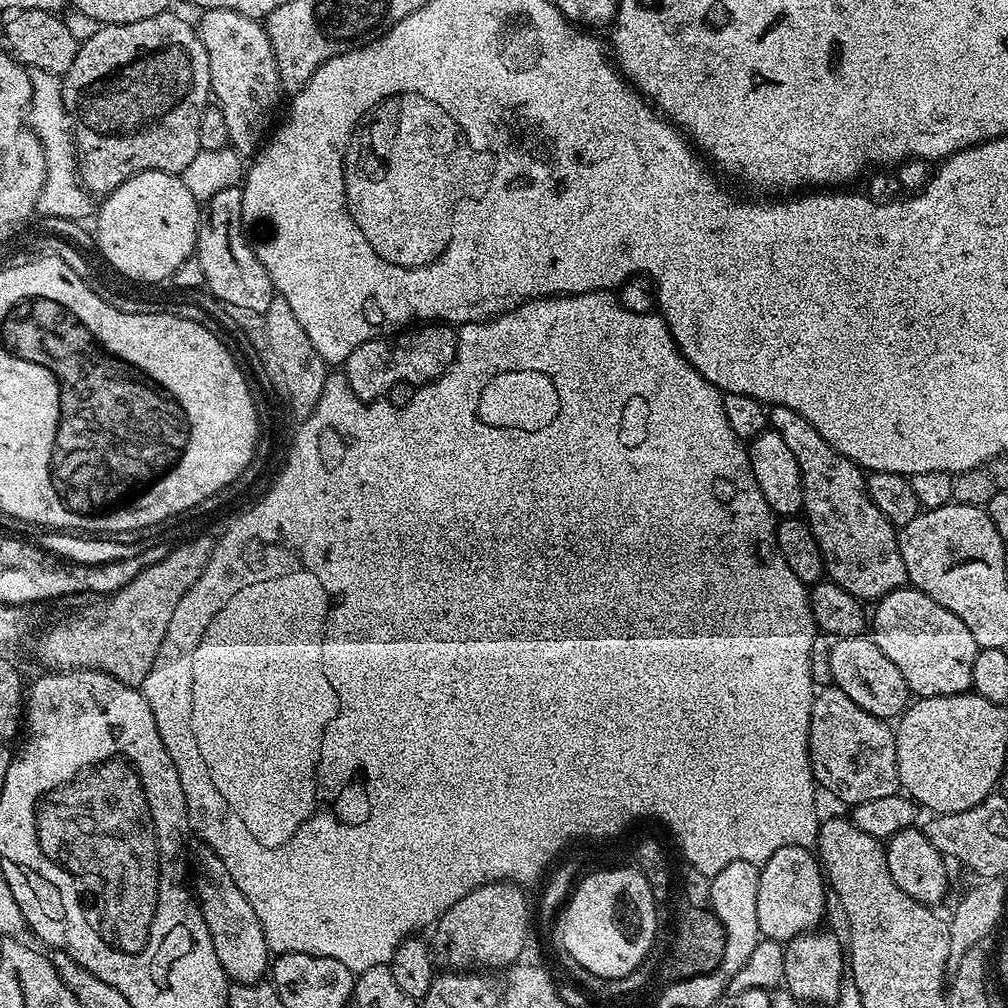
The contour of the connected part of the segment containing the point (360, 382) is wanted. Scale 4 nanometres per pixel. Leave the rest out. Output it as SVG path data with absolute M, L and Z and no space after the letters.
M428 322L411 330L362 342L362 346L344 360L342 375L348 379L350 390L354 390L356 397L365 402L387 397L388 391L399 384L428 384L437 380L452 364L456 356L456 334L457 329L451 324Z

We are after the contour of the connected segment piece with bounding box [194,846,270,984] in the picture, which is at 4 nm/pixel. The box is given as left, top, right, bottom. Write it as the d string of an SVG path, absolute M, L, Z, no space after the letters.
M206 846L197 849L194 895L202 910L202 918L206 918L206 930L212 935L214 954L218 954L218 962L222 962L222 970L229 981L238 984L263 981L270 968L270 946L264 937L262 922L258 922L254 906L246 902L246 894L242 894L234 878L230 878L226 862Z

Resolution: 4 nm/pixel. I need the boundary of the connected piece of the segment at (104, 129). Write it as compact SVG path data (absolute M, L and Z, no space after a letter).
M169 10L158 14L154 18L142 18L142 22L126 22L125 24L106 24L97 27L96 33L88 41L81 43L76 49L74 62L70 62L70 70L63 73L62 98L64 109L68 111L68 118L72 125L72 138L76 141L76 159L80 182L89 193L107 194L112 192L122 182L126 182L134 174L158 170L159 172L170 172L182 174L190 162L194 162L196 155L202 151L198 142L198 122L202 122L202 114L210 104L210 93L212 83L210 82L210 58L206 54L206 46L200 41L199 31L192 28L180 16L175 16L175 11Z

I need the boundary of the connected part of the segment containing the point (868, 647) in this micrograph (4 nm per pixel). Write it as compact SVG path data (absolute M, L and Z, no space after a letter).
M867 635L837 637L830 652L830 672L835 687L849 695L862 710L880 719L899 717L910 702L902 672Z

